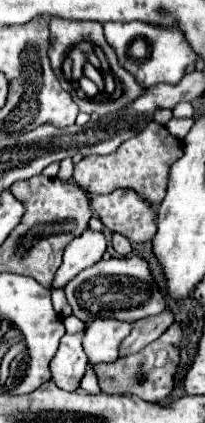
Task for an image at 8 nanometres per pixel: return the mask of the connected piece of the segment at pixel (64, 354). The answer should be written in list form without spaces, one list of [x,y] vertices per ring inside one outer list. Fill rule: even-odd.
[[[84,330],[78,334],[64,334],[60,348],[50,362],[52,380],[56,382],[58,388],[68,392],[78,390],[88,364],[86,352],[82,350],[82,334]]]

